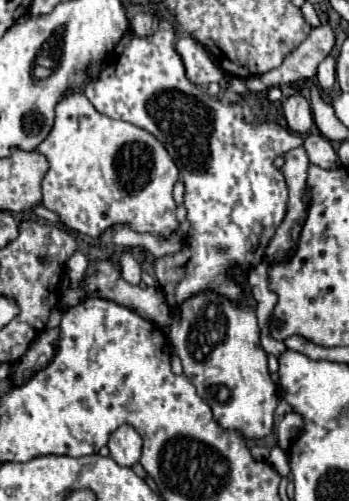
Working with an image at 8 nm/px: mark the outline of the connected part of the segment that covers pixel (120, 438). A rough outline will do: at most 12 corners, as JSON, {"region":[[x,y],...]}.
{"region":[[130,425],[110,433],[108,449],[122,467],[140,459],[142,437]]}

